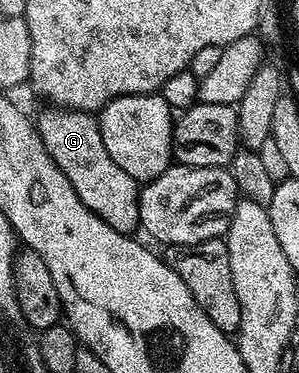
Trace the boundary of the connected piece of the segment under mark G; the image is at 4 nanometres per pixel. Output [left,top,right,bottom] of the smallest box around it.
[36,108,140,235]

